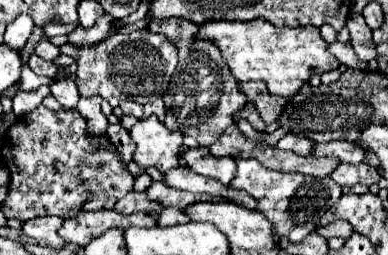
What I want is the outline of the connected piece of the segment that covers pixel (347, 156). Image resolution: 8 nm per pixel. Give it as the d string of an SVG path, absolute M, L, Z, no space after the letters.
M330 141L330 143L320 143L312 149L312 155L320 157L336 157L340 163L360 163L364 161L364 151L356 143L348 141Z

